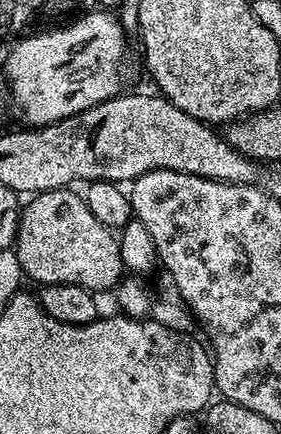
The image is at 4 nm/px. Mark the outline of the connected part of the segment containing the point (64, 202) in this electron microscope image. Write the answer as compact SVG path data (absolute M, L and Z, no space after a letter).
M67 187L48 190L29 198L30 206L21 210L18 219L18 240L16 252L18 261L22 264L23 274L39 286L44 285L79 285L89 289L91 293L101 294L101 289L113 290L124 276L121 261L119 238L88 211L85 200L73 193L74 189Z

